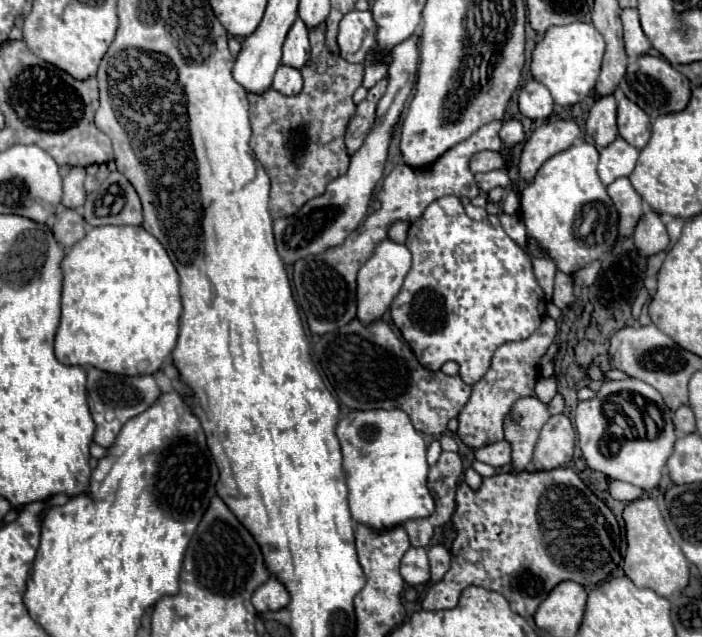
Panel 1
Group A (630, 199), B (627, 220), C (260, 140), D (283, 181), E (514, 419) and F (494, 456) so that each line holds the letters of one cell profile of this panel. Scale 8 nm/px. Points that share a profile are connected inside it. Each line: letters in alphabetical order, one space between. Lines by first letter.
A B
C D
E
F

